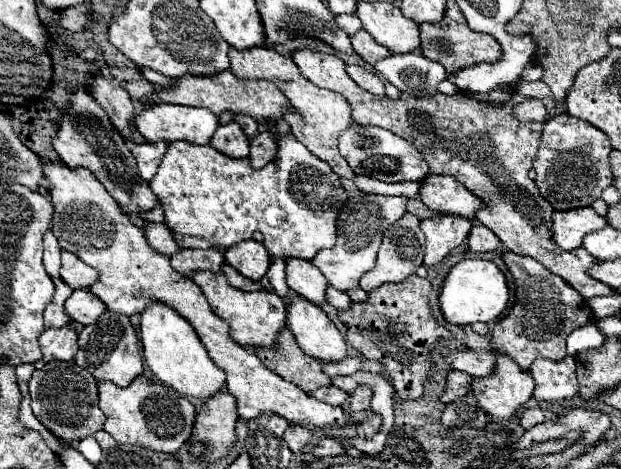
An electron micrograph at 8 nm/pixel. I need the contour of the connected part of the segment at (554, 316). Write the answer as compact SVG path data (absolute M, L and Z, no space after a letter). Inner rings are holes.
M501 252L503 262L507 264L513 284L515 284L515 304L509 314L495 322L491 334L491 346L499 352L511 356L523 370L529 370L535 358L561 360L567 356L565 340L567 336L591 322L591 310L575 288L571 288L563 278L549 272L531 256L519 256L515 252Z

